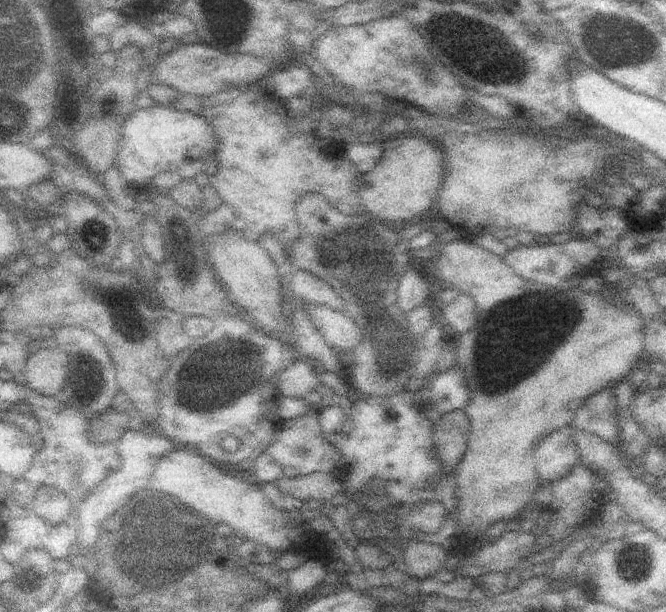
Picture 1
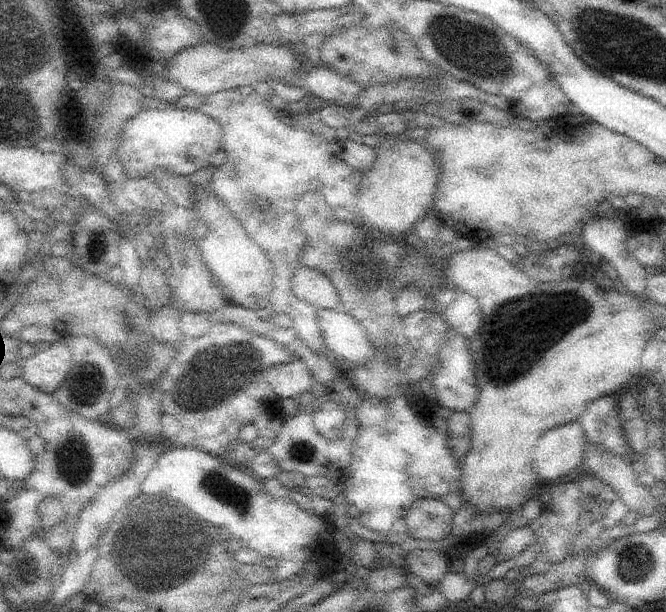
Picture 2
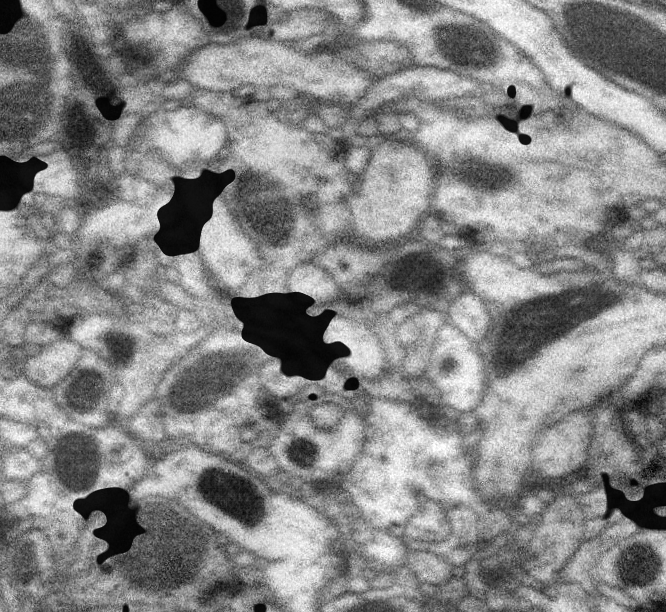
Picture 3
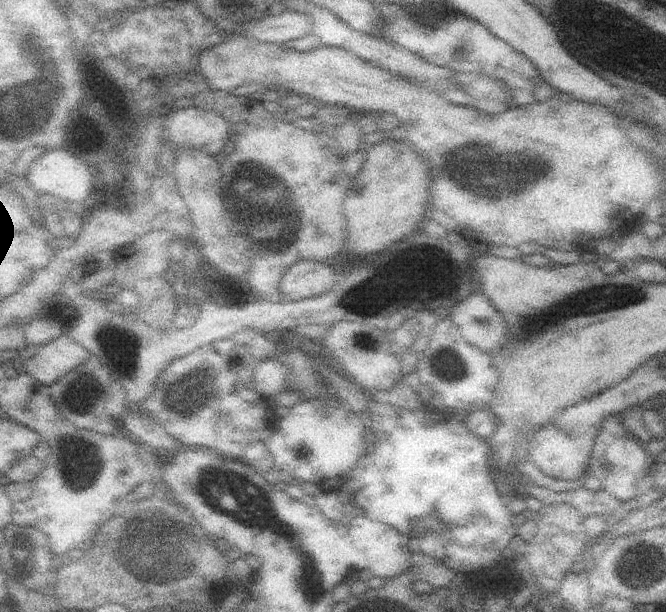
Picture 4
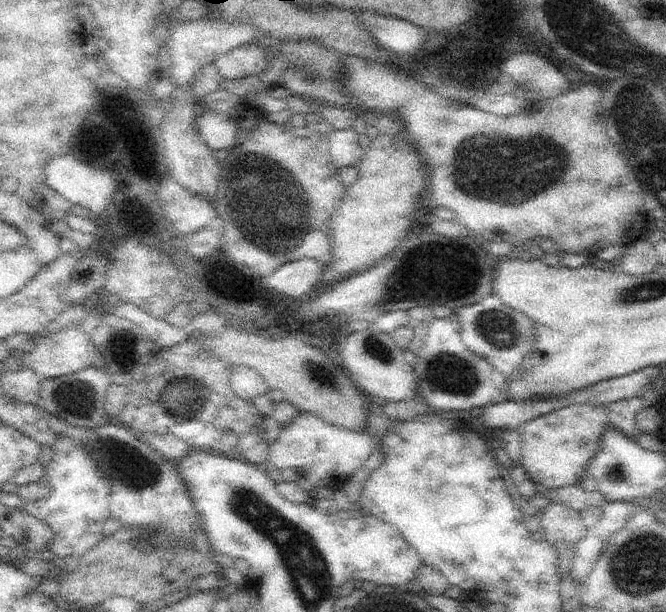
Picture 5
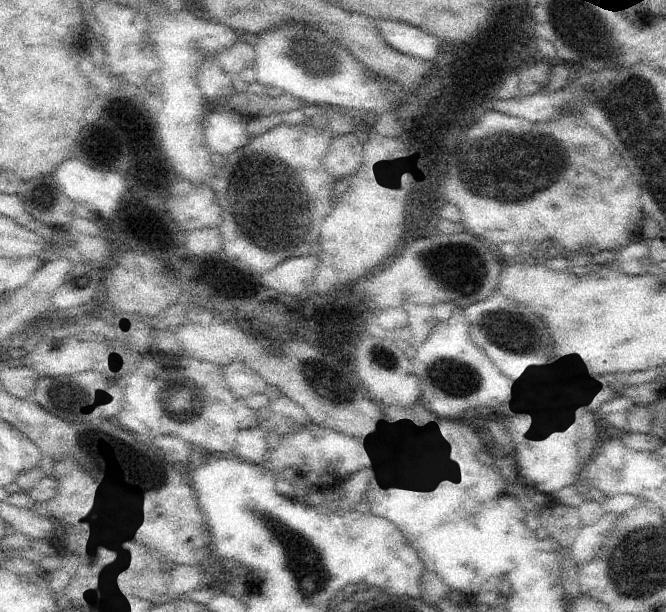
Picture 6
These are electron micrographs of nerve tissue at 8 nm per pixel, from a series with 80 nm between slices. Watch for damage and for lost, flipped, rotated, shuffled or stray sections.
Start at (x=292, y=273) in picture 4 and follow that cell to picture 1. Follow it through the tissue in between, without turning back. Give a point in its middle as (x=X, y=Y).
(x=308, y=288)

